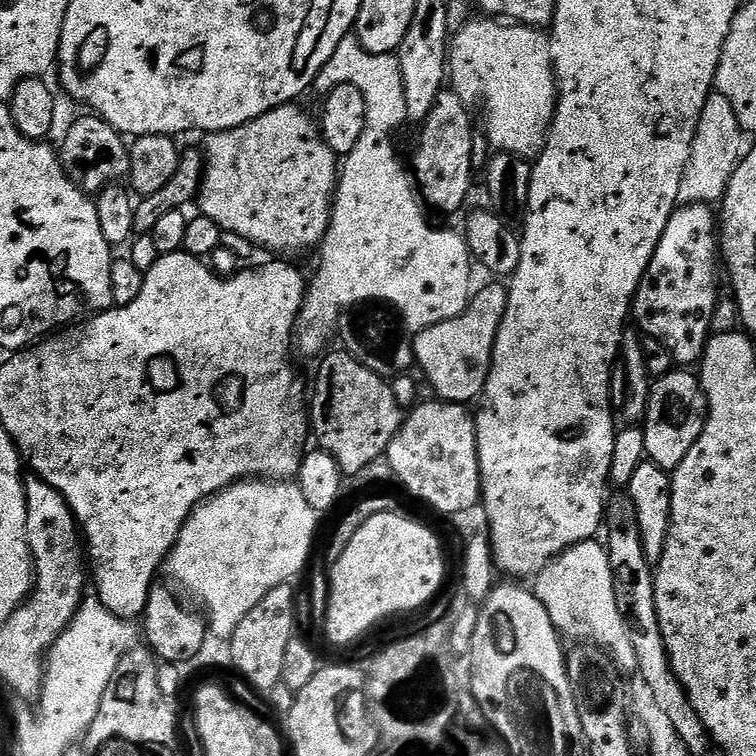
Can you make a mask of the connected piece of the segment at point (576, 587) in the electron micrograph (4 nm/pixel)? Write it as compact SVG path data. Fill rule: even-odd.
M596 538L583 540L582 543L567 548L561 556L553 558L545 568L536 573L534 591L542 602L542 606L546 606L546 614L550 614L550 618L561 637L568 639L569 636L570 639L576 640L572 642L587 642L604 649L612 657L621 673L632 674L637 671L634 642L630 642L632 630L628 627L628 623L624 621L624 615L620 613L618 598L614 590L614 574L610 566L608 549L601 541L600 544L598 541L599 539Z

